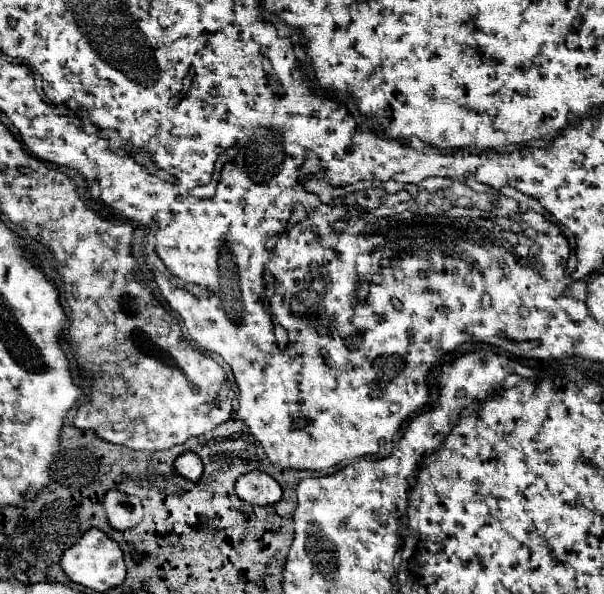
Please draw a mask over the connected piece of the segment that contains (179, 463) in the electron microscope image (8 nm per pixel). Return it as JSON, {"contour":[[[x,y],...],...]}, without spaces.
{"contour":[[[186,451],[182,453],[176,461],[174,461],[174,467],[176,471],[184,477],[184,479],[190,479],[190,481],[198,481],[200,475],[202,475],[202,461],[196,453],[192,451]]]}

